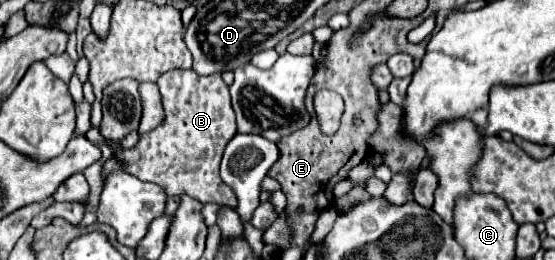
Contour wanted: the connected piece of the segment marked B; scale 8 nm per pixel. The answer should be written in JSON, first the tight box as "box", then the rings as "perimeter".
{"box":[116,70,236,208],"perimeter":[[[172,70],[160,76],[158,88],[166,120],[150,134],[140,136],[132,150],[116,152],[128,164],[128,172],[144,182],[160,184],[168,196],[188,194],[200,202],[228,204],[236,208],[234,192],[222,182],[218,168],[226,142],[236,134],[236,118],[228,86],[220,76],[198,76],[194,70]]]}

